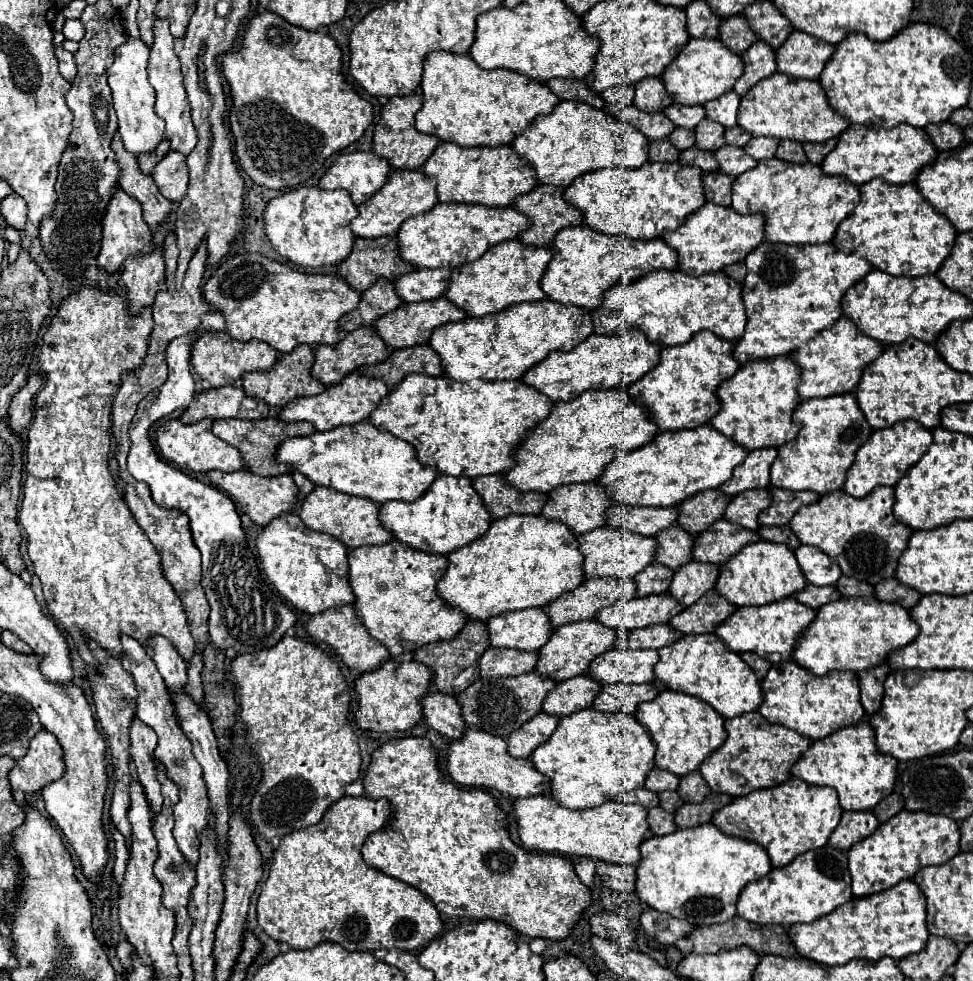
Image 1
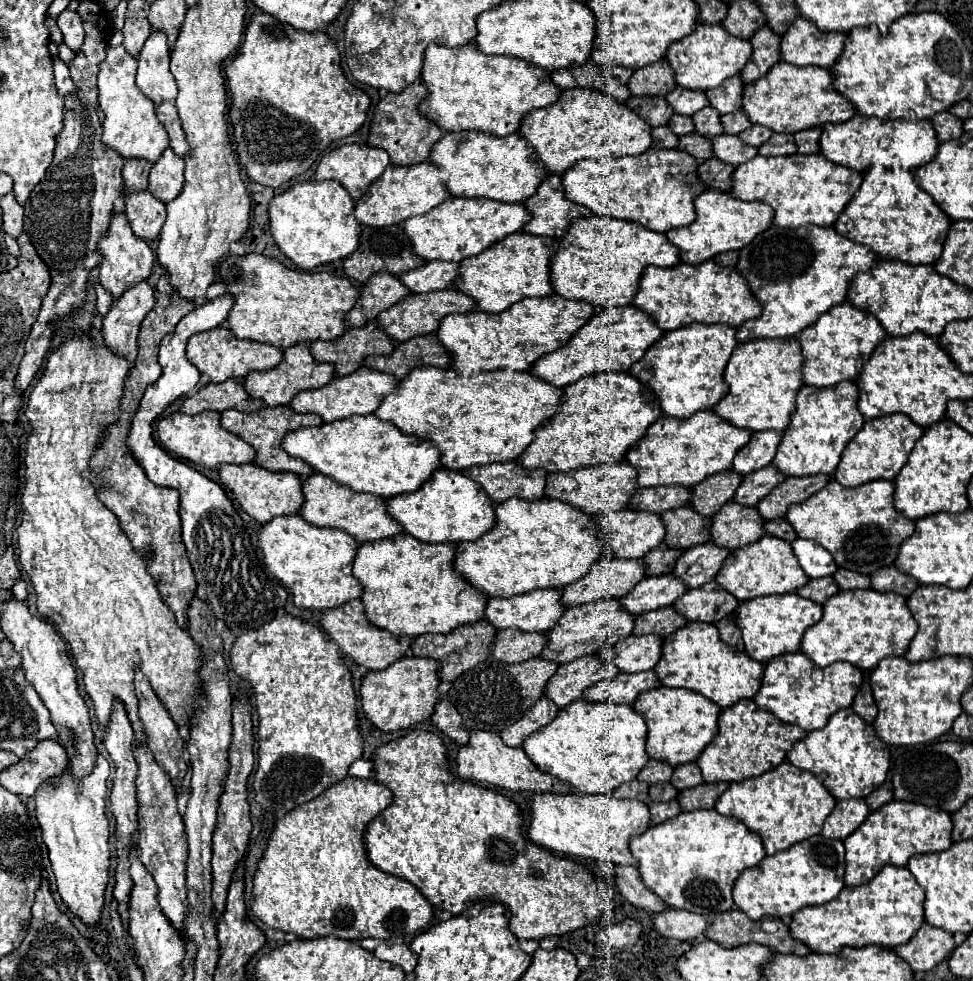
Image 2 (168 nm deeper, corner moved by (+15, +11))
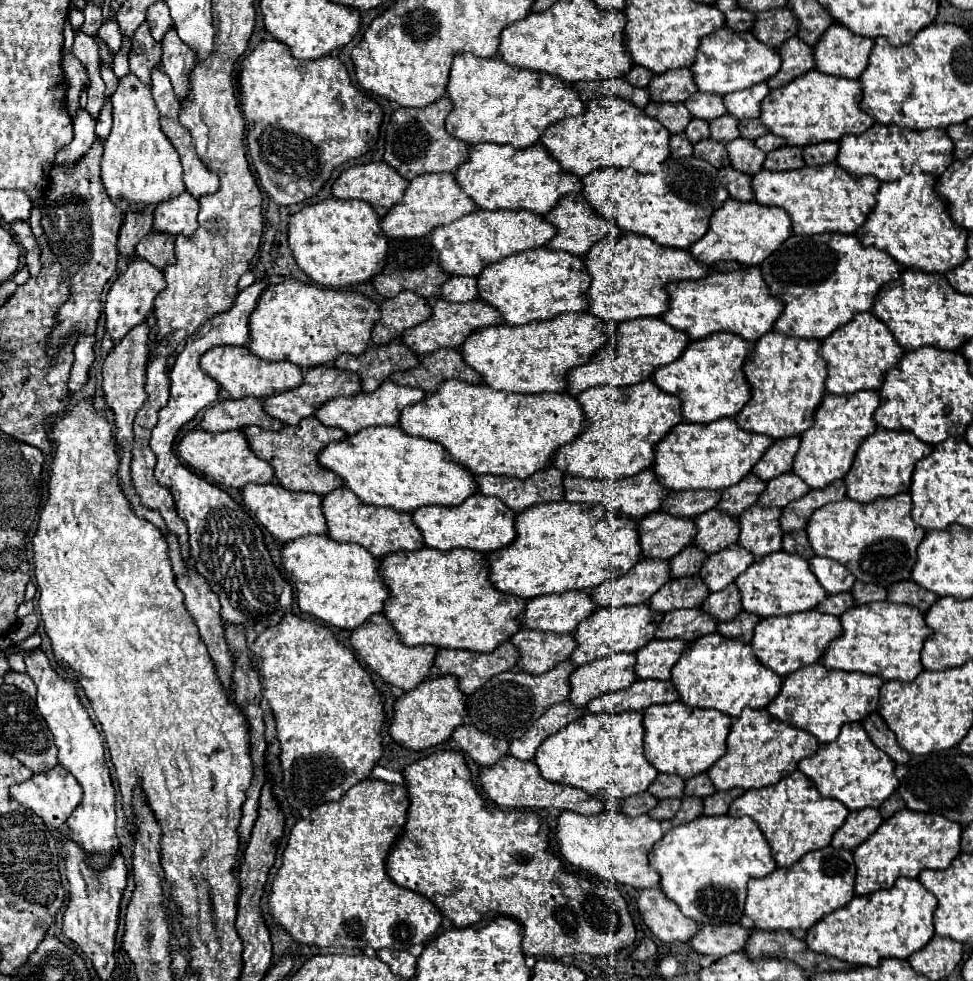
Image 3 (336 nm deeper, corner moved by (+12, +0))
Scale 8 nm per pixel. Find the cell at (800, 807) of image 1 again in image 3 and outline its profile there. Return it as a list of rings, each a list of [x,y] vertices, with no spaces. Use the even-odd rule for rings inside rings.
[[[794,771],[776,785],[748,789],[730,805],[730,815],[752,817],[772,847],[772,855],[778,867],[790,867],[808,851],[830,845],[832,835],[844,825],[848,809],[836,799],[822,797],[816,785],[802,771]]]

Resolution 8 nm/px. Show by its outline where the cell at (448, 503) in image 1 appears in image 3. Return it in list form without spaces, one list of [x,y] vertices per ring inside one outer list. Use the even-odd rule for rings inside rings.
[[[474,493],[462,505],[456,507],[420,507],[414,511],[414,521],[424,535],[426,547],[442,551],[454,547],[466,547],[480,553],[504,549],[516,539],[514,519],[516,513],[508,509],[498,497],[486,497],[480,493]]]

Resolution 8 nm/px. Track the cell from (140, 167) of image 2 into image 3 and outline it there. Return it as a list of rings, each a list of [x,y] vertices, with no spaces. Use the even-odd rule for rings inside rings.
[[[148,207],[148,211],[144,213],[136,213],[136,211],[128,211],[124,225],[120,227],[120,239],[118,239],[118,251],[122,257],[126,257],[128,261],[136,257],[136,243],[148,235],[152,231],[152,207]]]

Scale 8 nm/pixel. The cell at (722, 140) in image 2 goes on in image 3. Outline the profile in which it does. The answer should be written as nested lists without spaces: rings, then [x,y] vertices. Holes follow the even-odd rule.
[[[742,137],[728,143],[728,153],[730,153],[732,167],[746,175],[756,175],[762,169],[762,163],[766,159],[766,153],[760,151],[754,145],[754,141]]]

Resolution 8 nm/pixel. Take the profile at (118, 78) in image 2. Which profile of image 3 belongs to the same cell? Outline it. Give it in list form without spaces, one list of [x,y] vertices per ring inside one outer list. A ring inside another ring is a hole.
[[[128,73],[118,81],[118,89],[112,95],[114,125],[110,137],[104,143],[102,155],[102,181],[106,193],[114,203],[124,203],[120,209],[142,213],[146,207],[156,207],[168,199],[174,199],[186,191],[182,181],[182,165],[176,149],[162,133],[158,123],[156,103],[150,95],[150,87],[136,75]]]

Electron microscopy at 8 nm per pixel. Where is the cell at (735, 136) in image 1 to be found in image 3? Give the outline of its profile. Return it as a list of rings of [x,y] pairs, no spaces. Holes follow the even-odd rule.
[[[746,119],[746,121],[740,121],[740,135],[744,139],[758,139],[762,135],[766,135],[768,129],[764,127],[764,123],[760,119]]]

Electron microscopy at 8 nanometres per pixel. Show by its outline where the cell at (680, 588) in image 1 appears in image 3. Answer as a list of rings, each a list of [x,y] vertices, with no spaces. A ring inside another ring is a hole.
[[[732,545],[720,553],[710,555],[700,571],[700,577],[710,587],[710,591],[722,591],[726,585],[734,583],[736,577],[744,573],[754,561],[756,557],[748,549]]]

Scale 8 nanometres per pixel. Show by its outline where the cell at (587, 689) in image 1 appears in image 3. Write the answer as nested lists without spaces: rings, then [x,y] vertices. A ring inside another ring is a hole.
[[[614,653],[580,665],[570,677],[570,701],[578,707],[586,707],[588,701],[598,695],[630,687],[636,681],[634,665],[636,653]]]

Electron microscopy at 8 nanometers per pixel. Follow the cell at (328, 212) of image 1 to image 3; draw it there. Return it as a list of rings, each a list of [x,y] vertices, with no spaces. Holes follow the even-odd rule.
[[[326,199],[292,215],[288,241],[300,269],[324,287],[346,287],[372,281],[384,269],[388,237],[380,229],[380,217],[364,201]]]

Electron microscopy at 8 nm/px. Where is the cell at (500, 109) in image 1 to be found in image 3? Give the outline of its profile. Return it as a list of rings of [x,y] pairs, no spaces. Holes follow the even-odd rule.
[[[470,53],[454,57],[448,95],[454,109],[446,119],[446,131],[470,145],[484,141],[526,149],[536,145],[540,135],[552,123],[586,111],[576,91],[572,91],[572,85],[566,85],[562,79],[548,73],[506,65],[500,57],[478,59]]]

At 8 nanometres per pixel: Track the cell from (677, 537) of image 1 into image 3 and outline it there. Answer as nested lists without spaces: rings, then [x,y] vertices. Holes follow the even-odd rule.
[[[710,509],[698,515],[694,521],[698,527],[694,545],[706,551],[708,555],[738,543],[738,533],[740,533],[738,517],[730,517],[728,513],[722,513],[718,509]]]

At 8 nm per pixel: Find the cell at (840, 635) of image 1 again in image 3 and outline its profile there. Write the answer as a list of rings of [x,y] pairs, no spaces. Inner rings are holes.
[[[882,601],[852,607],[840,617],[840,623],[844,633],[834,639],[822,655],[822,663],[828,669],[860,671],[878,675],[884,681],[914,681],[924,671],[920,663],[920,651],[924,641],[932,635],[932,629],[926,625],[922,611]]]

